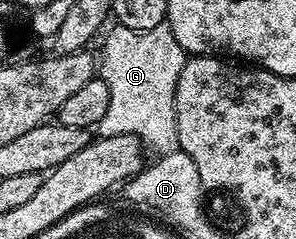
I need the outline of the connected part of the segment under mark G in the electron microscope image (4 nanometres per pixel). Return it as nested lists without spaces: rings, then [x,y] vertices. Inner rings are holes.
[[[163,23],[148,31],[132,31],[128,27],[115,24],[114,29],[107,28],[106,42],[100,53],[100,76],[108,83],[110,99],[108,111],[104,119],[96,127],[101,136],[134,135],[138,136],[147,150],[155,149],[155,154],[161,155],[178,149],[178,132],[176,131],[176,111],[174,96],[176,83],[180,79],[180,71],[186,65],[188,55],[176,43],[176,35],[172,35],[170,26]]]

